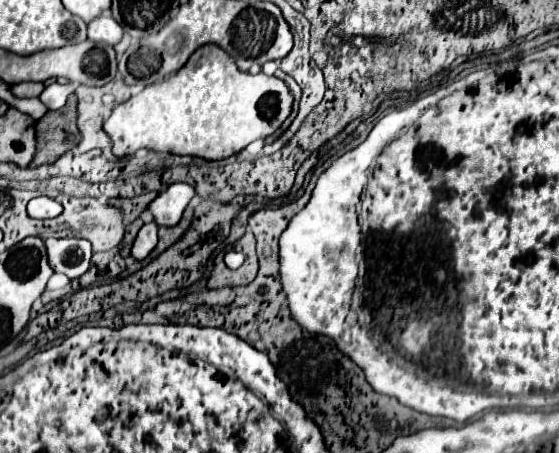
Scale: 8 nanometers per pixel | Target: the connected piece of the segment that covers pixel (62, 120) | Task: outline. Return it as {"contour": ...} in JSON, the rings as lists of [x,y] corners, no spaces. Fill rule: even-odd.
{"contour":[[[69,96],[61,110],[47,112],[37,122],[37,154],[31,168],[53,164],[81,140],[77,130],[77,96]]]}

